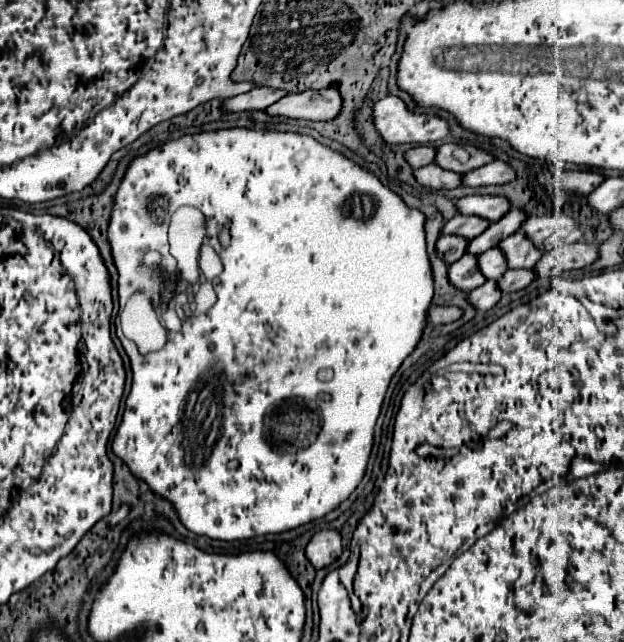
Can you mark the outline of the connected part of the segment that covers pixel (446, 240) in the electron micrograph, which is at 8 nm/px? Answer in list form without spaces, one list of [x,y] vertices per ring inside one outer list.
[[[441,236],[437,240],[435,248],[437,248],[437,256],[445,264],[453,264],[455,260],[459,260],[465,254],[467,240],[461,240],[461,236]]]

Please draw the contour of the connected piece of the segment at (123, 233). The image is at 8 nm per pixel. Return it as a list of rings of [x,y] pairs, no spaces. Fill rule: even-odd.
[[[229,128],[229,130],[217,130],[217,132],[203,132],[197,136],[183,136],[179,140],[171,140],[159,148],[149,150],[145,156],[135,158],[129,164],[125,178],[117,190],[115,206],[113,206],[113,220],[109,224],[109,234],[111,234],[109,244],[113,248],[113,258],[117,264],[120,307],[124,307],[129,294],[137,290],[145,292],[147,296],[151,296],[151,292],[157,290],[155,278],[153,278],[153,274],[157,272],[157,266],[145,266],[143,256],[149,250],[167,248],[167,240],[151,238],[151,236],[167,236],[167,228],[165,228],[167,204],[165,202],[173,210],[177,210],[179,206],[195,206],[201,212],[205,212],[207,236],[211,240],[213,250],[223,260],[223,272],[217,278],[213,278],[217,302],[207,312],[211,318],[211,324],[207,326],[193,324],[193,336],[195,336],[193,340],[187,340],[185,344],[181,342],[167,344],[161,352],[151,352],[143,356],[137,350],[135,342],[124,336],[120,320],[115,320],[117,337],[123,342],[125,352],[129,354],[131,370],[133,370],[133,386],[125,402],[121,426],[113,440],[113,452],[123,462],[127,462],[131,472],[137,478],[145,480],[155,494],[171,500],[179,512],[181,522],[191,532],[201,534],[201,536],[209,536],[215,540],[247,540],[253,536],[285,532],[285,530],[297,528],[301,524],[307,524],[315,518],[325,516],[329,510],[333,510],[341,500],[345,500],[355,490],[361,476],[365,474],[367,460],[373,446],[373,428],[381,412],[381,404],[383,404],[387,386],[391,382],[391,376],[397,372],[401,362],[413,352],[425,328],[427,308],[431,306],[431,298],[433,298],[433,274],[431,274],[431,264],[427,258],[425,230],[423,230],[425,216],[419,210],[409,208],[397,194],[385,188],[371,172],[359,168],[357,164],[347,160],[343,154],[329,150],[327,146],[319,144],[317,140],[305,134]],[[221,228],[229,228],[231,232],[231,246],[227,248],[223,248],[217,238]],[[311,416],[321,416],[321,430],[313,444],[311,444]]]

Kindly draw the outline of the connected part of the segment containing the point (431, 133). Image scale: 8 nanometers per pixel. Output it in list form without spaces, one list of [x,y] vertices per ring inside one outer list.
[[[397,96],[373,104],[373,126],[387,144],[429,144],[449,136],[443,118],[409,112]]]

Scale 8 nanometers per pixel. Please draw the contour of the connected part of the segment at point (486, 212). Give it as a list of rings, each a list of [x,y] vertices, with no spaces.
[[[465,196],[457,200],[457,212],[465,216],[479,216],[489,222],[501,220],[509,212],[509,200],[501,196]]]

